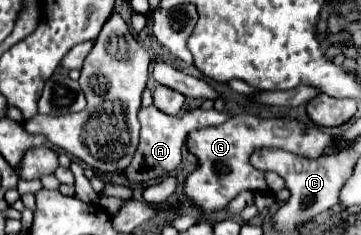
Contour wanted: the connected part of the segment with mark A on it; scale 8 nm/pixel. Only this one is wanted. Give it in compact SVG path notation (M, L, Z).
M149 105L149 107L141 107L139 109L139 123L141 123L141 141L139 147L133 155L131 165L121 173L123 177L129 179L129 183L133 185L143 185L147 181L153 179L161 179L169 173L173 173L179 167L182 161L181 149L185 144L185 137L189 131L197 129L197 127L211 127L211 125L221 125L229 119L227 113L219 113L215 109L211 111L203 111L203 109L193 109L183 113L179 119L167 113L161 113L157 107Z

